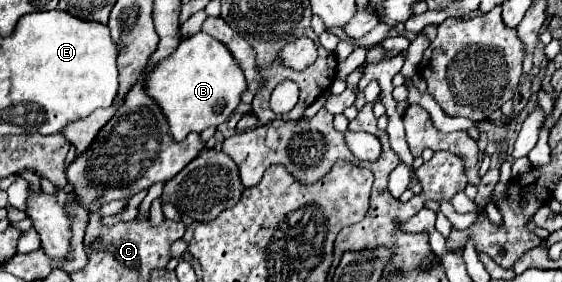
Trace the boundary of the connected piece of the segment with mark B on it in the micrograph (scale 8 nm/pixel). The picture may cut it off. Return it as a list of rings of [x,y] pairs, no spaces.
[[[195,33],[183,39],[167,59],[155,63],[145,77],[147,95],[163,111],[175,141],[183,141],[189,133],[201,133],[207,127],[217,127],[229,119],[241,101],[241,91],[247,89],[243,71],[235,63],[229,49],[205,33]]]

